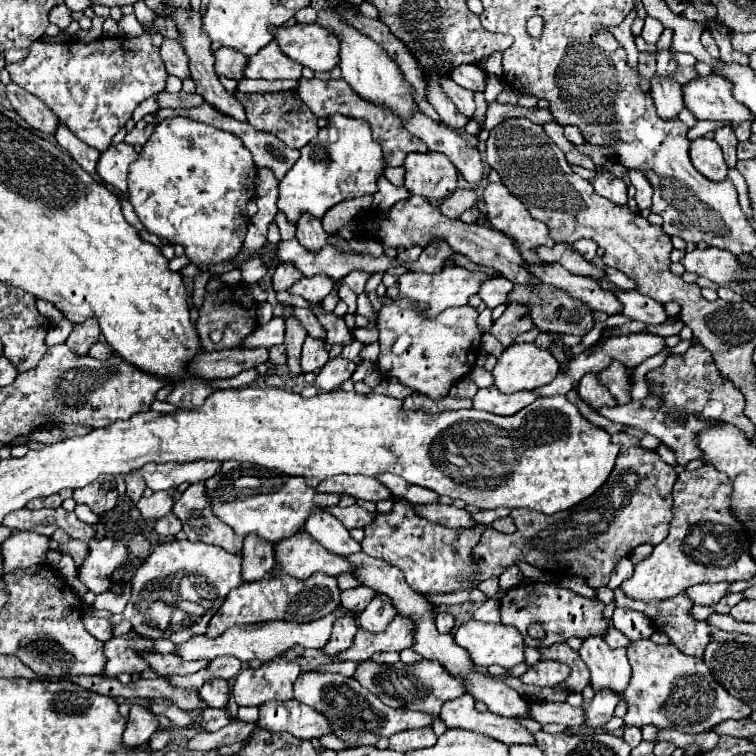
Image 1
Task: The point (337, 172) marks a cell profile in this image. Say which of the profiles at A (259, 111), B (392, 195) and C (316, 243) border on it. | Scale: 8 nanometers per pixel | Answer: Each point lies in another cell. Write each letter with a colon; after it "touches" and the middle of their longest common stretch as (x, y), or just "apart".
A: touches (310, 140)
B: touches (376, 183)
C: touches (307, 214)

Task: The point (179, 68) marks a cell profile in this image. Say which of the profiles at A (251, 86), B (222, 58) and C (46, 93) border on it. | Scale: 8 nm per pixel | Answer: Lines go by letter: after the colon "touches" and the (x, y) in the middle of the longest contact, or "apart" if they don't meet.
A: apart
B: apart
C: touches (162, 60)

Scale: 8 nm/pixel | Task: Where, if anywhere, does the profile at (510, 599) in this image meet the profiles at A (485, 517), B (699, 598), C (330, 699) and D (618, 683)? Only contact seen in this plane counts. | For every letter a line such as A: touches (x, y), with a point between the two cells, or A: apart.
A: apart
B: apart
C: apart
D: touches (594, 636)

